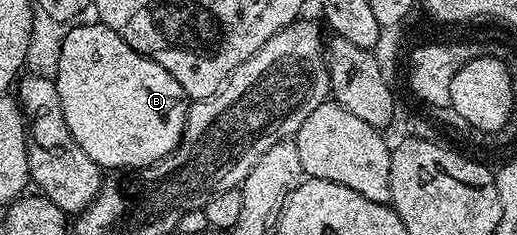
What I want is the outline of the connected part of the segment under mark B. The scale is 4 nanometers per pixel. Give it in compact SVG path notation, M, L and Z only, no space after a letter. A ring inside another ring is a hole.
M78 22L73 25L78 27L70 26L70 31L61 43L61 52L57 55L55 82L59 89L59 101L63 101L63 117L67 117L67 129L71 129L71 137L79 141L83 153L87 153L87 157L91 157L91 161L95 161L102 169L149 167L167 157L167 153L171 153L179 145L190 100L179 81L175 81L175 77L171 77L167 69L131 49L131 45L127 45L127 41L119 37L119 33L106 27L104 23L92 22Z

